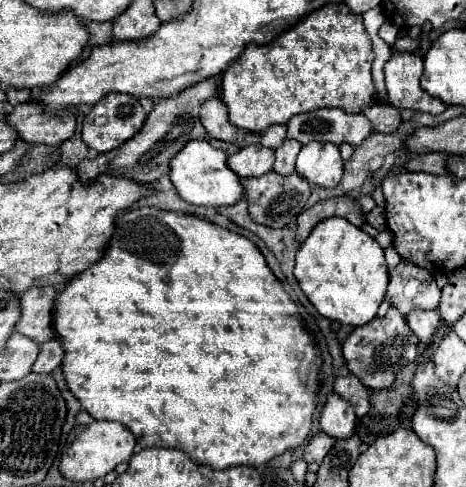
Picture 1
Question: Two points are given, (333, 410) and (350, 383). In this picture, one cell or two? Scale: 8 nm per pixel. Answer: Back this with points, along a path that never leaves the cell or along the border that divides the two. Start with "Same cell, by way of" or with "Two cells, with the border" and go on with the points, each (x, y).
Two cells, with the border (333, 393), (336, 393), (338, 396), (340, 396), (340, 398), (347, 400), (353, 406), (354, 412), (356, 413), (358, 420)

